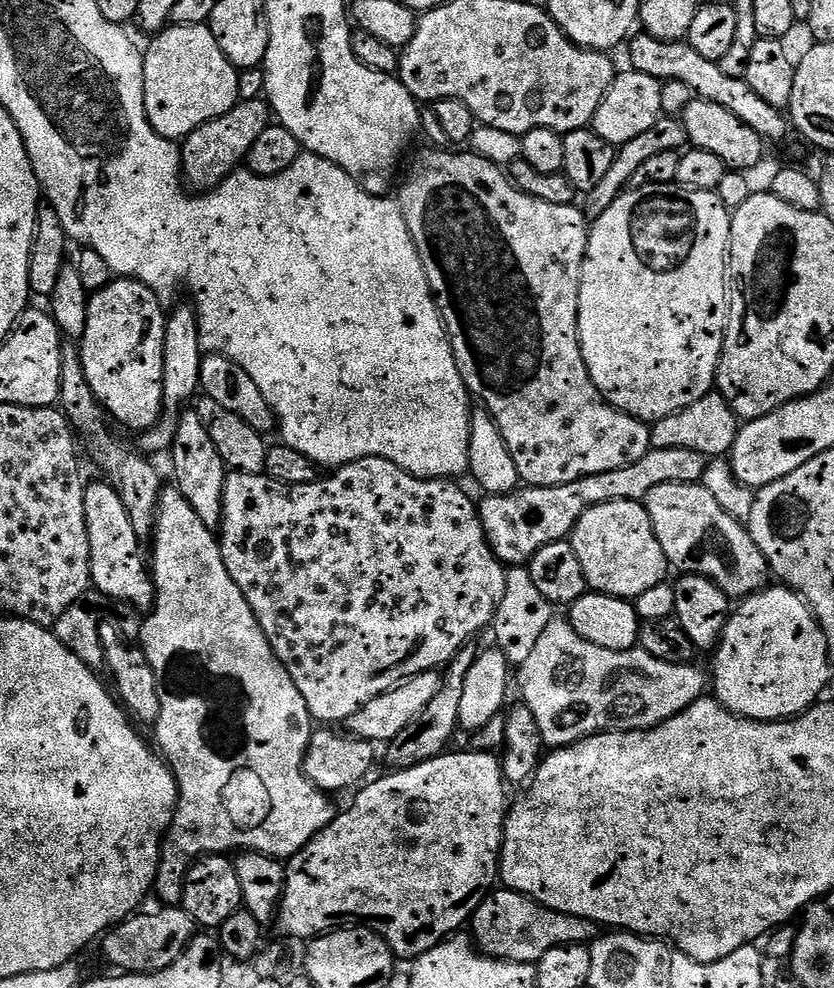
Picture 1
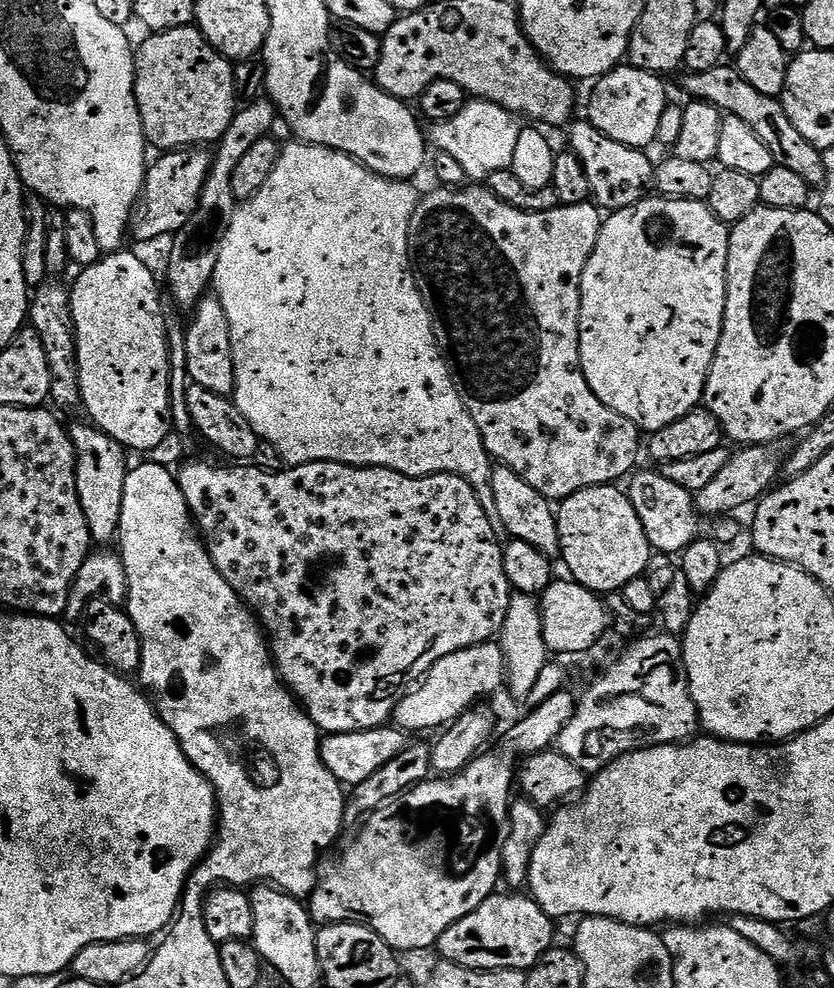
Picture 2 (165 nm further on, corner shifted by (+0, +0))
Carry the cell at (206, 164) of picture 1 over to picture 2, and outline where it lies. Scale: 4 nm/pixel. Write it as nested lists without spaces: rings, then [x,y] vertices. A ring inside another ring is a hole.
[[[204,146],[177,148],[165,151],[151,161],[148,173],[144,176],[142,203],[134,213],[130,225],[131,239],[160,240],[176,235],[186,222],[190,222],[190,214],[198,210],[198,198],[202,198],[202,186],[206,176],[210,174],[213,153]]]

